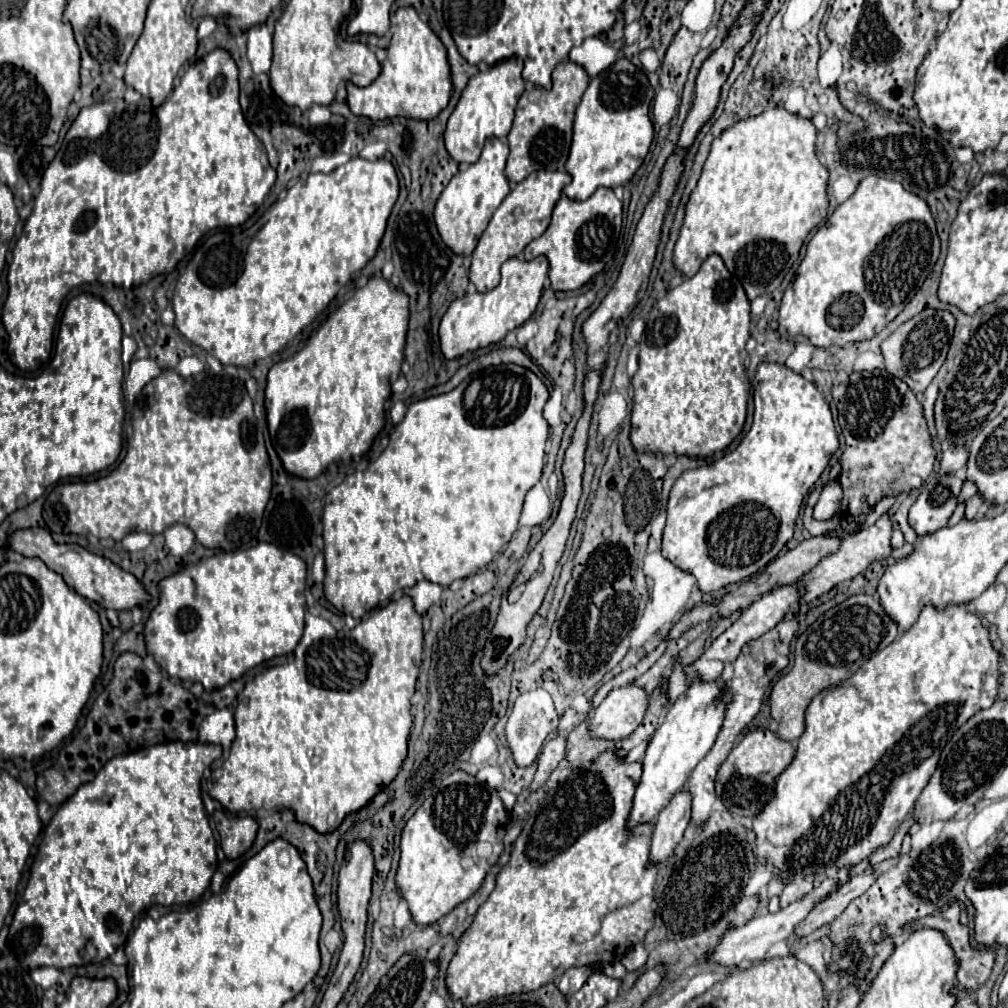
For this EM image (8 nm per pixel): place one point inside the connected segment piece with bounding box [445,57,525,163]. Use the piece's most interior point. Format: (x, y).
(487, 104)

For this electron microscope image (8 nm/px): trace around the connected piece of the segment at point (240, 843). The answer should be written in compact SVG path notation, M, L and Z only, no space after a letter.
M219 815L215 827L219 831L219 843L227 859L237 859L243 853L247 853L257 835L257 821L251 815Z

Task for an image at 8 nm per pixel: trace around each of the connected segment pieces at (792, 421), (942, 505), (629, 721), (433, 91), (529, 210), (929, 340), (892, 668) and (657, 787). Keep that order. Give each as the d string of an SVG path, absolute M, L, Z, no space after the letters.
M761 363L751 391L755 399L755 415L749 433L741 439L737 449L725 453L721 459L685 471L675 481L667 503L661 553L679 569L695 575L703 593L747 579L757 571L763 571L779 555L795 533L803 499L809 495L815 481L829 465L829 459L839 449L829 403L811 381L793 373L785 365Z
M953 473L931 475L927 479L921 495L909 511L909 525L917 531L917 535L925 535L947 525L955 511L961 487L963 479Z
M635 683L615 687L595 709L589 727L601 739L625 739L639 727L647 707L649 693L643 687Z
M401 7L395 13L397 29L391 45L387 47L387 59L381 63L381 75L369 87L347 85L349 109L371 121L385 121L391 117L405 117L415 121L435 119L453 95L451 67L447 61L447 49L433 29L423 23L413 7Z
M533 171L533 175L529 175L525 181L517 183L511 189L511 193L503 199L503 203L491 217L489 227L485 229L485 233L479 239L477 249L473 251L469 277L479 293L487 293L493 287L497 287L497 283L501 279L501 273L499 273L501 265L511 257L519 257L533 239L539 239L547 231L547 227L551 223L553 207L559 201L561 191L569 181L571 181L569 173Z
M925 309L919 315L911 317L881 343L887 371L893 377L903 379L915 395L923 393L947 357L953 329L955 329L955 317L949 311Z
M961 603L961 605L949 605L945 609L937 609L933 605L925 605L923 611L921 611L921 615L919 615L919 619L917 619L917 623L909 631L901 633L891 645L887 645L885 649L881 649L879 653L875 653L865 665L861 665L855 671L855 675L851 675L849 679L845 679L843 683L839 683L835 687L827 687L819 695L815 695L813 701L807 707L807 713L805 713L805 733L799 739L799 747L797 747L795 759L779 775L777 787L775 787L775 797L763 807L761 815L757 815L753 819L753 833L755 833L755 845L757 845L757 849L755 849L757 861L771 863L775 867L775 871L781 871L789 879L793 879L797 875L799 877L813 875L821 867L823 869L837 869L837 867L845 867L845 863L849 863L849 865L861 863L873 851L877 851L881 845L889 843L891 837L893 837L893 833L897 831L897 827L913 811L913 805L915 805L917 797L921 795L921 791L929 783L933 771L937 769L939 755L941 755L941 749L945 747L945 743L953 737L953 733L969 717L973 717L981 709L991 707L997 701L999 675L1001 675L1001 671L999 671L999 659L1001 659L1001 651L997 651L993 647L991 631L989 631L989 627L983 625L983 619L981 619L979 613L969 611L965 603Z
M721 677L715 681L693 681L689 689L669 707L665 721L657 727L643 757L643 775L635 791L629 825L653 821L661 807L669 803L671 795L687 783L695 765L713 747L729 705L727 697L731 697L731 691L727 687L727 681L723 681Z

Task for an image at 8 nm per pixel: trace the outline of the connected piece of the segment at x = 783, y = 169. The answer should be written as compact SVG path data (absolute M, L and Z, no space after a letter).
M783 107L765 109L761 115L741 119L727 127L711 143L711 153L703 165L699 183L689 197L685 221L675 243L675 267L689 277L697 273L697 267L701 267L707 255L717 253L723 257L727 269L741 281L751 301L759 295L773 293L787 271L797 263L807 235L827 217L829 171L815 153L815 141L817 127L811 119L789 113Z

